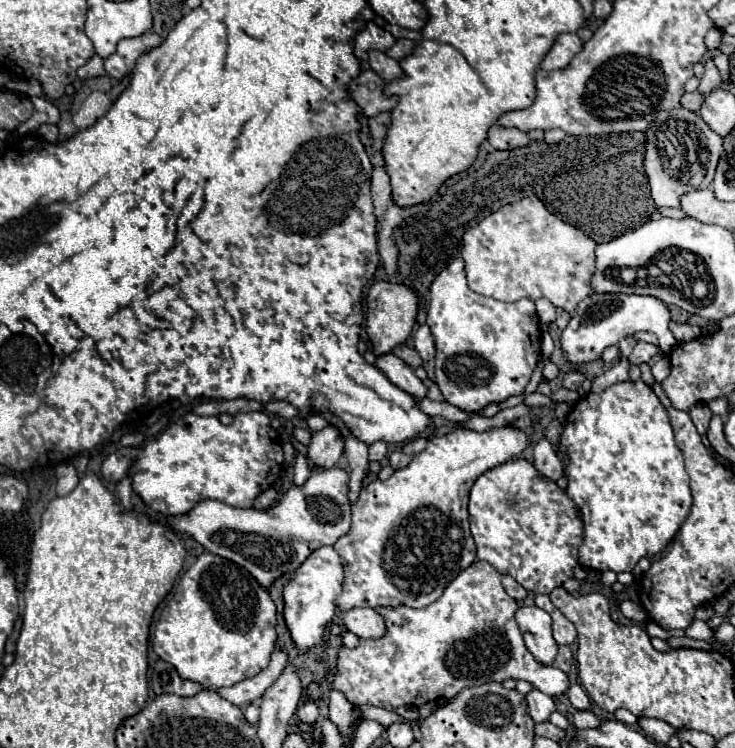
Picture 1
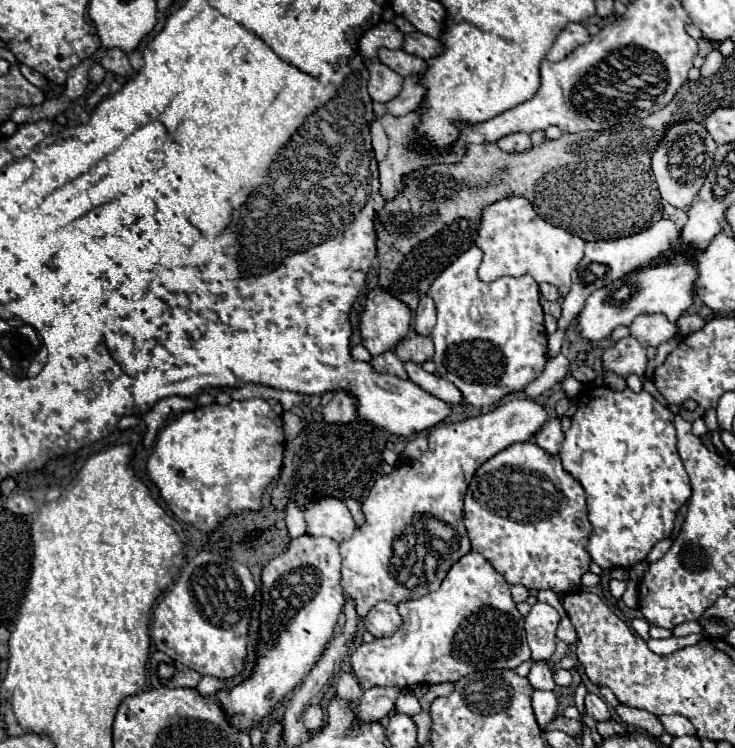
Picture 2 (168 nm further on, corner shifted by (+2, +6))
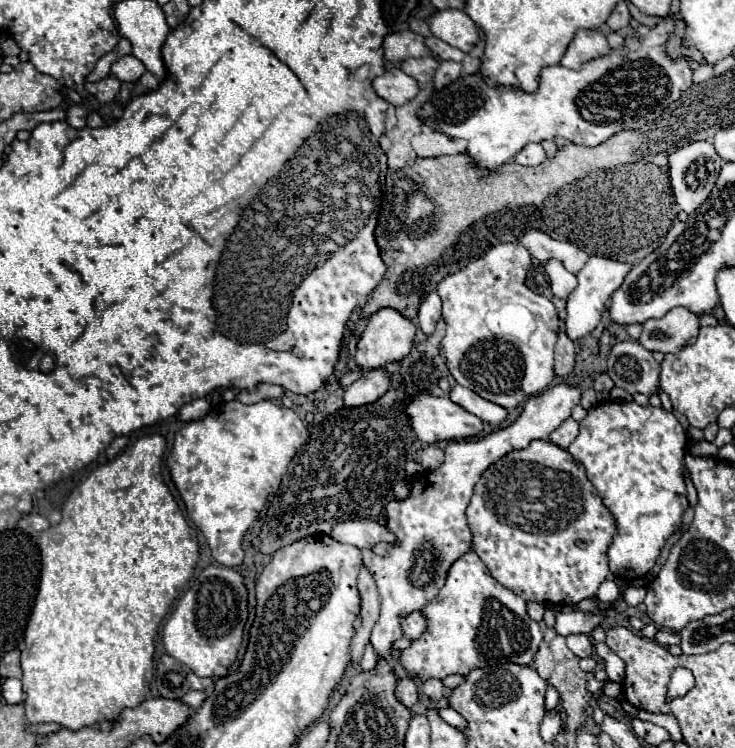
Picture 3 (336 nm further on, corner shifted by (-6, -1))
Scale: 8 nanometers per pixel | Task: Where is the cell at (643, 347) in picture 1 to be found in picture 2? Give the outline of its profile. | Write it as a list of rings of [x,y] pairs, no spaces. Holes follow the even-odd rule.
[[[639,315],[631,325],[631,335],[643,347],[659,347],[677,333],[677,325],[663,315]]]

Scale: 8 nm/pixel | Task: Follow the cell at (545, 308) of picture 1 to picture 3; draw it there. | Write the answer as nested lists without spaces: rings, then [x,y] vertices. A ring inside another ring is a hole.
[[[549,260],[545,264],[545,270],[551,278],[551,288],[553,288],[553,294],[557,298],[567,298],[571,294],[571,290],[577,286],[577,276],[571,274],[559,260]]]

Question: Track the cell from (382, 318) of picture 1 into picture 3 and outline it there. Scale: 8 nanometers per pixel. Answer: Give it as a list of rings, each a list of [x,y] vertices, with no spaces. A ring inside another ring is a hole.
[[[383,308],[369,318],[369,322],[363,330],[363,334],[357,342],[357,350],[355,350],[355,364],[361,370],[373,370],[373,368],[385,366],[389,362],[397,362],[403,356],[407,356],[407,352],[411,350],[413,338],[415,338],[413,322],[407,320],[405,316],[401,316],[399,312],[395,312],[393,308]]]

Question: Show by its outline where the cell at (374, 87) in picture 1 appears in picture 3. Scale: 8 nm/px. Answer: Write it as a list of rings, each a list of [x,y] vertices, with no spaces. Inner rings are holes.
[[[391,68],[383,76],[373,80],[375,92],[385,98],[393,106],[403,106],[419,92],[419,84],[415,78],[407,76],[401,68]]]

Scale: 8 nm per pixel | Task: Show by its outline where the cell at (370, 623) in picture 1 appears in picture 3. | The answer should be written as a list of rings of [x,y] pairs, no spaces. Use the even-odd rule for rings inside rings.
[[[413,612],[411,616],[403,618],[401,624],[403,624],[405,638],[409,638],[409,640],[421,638],[421,634],[427,630],[427,618],[421,612]]]

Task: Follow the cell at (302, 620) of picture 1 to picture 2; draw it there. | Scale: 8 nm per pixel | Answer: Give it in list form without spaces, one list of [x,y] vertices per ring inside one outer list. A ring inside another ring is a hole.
[[[297,537],[291,539],[285,553],[275,557],[265,569],[263,569],[263,603],[261,603],[261,641],[259,641],[259,661],[253,669],[253,675],[245,679],[241,685],[219,691],[215,697],[227,709],[227,715],[231,717],[233,725],[239,725],[239,729],[247,729],[255,723],[259,723],[265,715],[273,711],[273,707],[295,689],[301,679],[311,671],[311,667],[317,663],[321,653],[325,651],[329,639],[333,637],[337,617],[343,611],[343,593],[339,587],[341,581],[341,557],[339,557],[339,543],[329,537]]]

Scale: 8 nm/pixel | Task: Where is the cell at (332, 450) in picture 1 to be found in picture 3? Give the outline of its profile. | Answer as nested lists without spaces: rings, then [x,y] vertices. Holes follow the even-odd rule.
[[[375,368],[375,370],[365,370],[359,380],[355,380],[347,390],[345,390],[345,406],[359,406],[359,404],[371,404],[371,400],[377,400],[387,392],[391,386],[391,376],[387,368]]]

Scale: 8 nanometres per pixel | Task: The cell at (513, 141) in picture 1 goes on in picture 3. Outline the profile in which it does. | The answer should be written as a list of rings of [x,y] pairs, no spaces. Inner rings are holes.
[[[527,144],[513,160],[521,166],[539,166],[545,160],[545,150],[541,144]]]

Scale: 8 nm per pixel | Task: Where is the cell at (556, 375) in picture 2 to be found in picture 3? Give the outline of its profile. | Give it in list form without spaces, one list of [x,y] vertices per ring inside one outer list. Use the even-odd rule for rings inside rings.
[[[561,330],[557,346],[555,346],[555,374],[557,376],[569,376],[575,366],[575,344],[573,340]]]

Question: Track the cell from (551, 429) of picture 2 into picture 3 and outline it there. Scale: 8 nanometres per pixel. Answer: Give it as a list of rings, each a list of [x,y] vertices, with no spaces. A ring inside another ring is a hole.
[[[567,418],[557,430],[551,432],[549,440],[555,442],[555,444],[559,444],[561,448],[567,448],[577,438],[577,434],[579,434],[579,424],[573,418]]]

